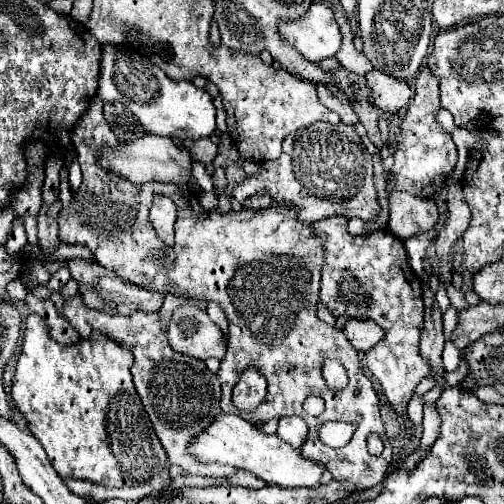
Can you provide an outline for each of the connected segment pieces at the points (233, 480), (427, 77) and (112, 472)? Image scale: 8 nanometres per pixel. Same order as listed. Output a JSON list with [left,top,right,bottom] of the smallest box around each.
[[228,471,264,489],[392,65,456,197],[12,315,166,487]]

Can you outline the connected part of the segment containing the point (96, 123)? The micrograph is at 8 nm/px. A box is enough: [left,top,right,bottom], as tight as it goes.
[58,97,392,489]

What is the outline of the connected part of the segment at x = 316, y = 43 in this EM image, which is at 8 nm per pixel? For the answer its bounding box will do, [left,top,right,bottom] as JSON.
[280,1,342,61]

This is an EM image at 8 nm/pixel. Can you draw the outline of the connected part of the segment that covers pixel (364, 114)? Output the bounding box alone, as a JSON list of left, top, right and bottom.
[352,103,390,149]

